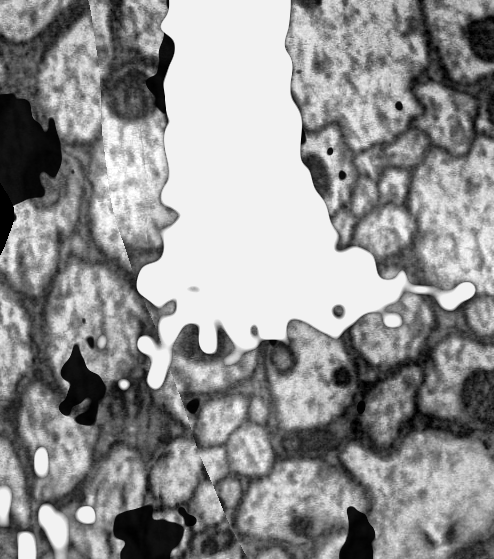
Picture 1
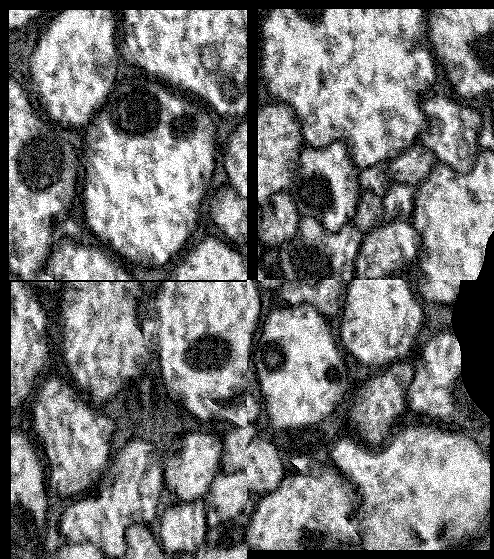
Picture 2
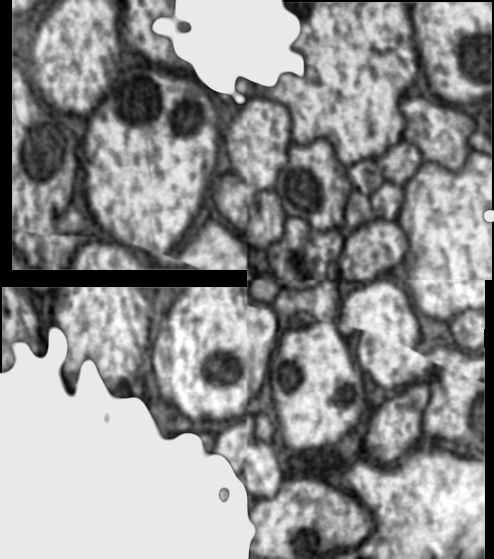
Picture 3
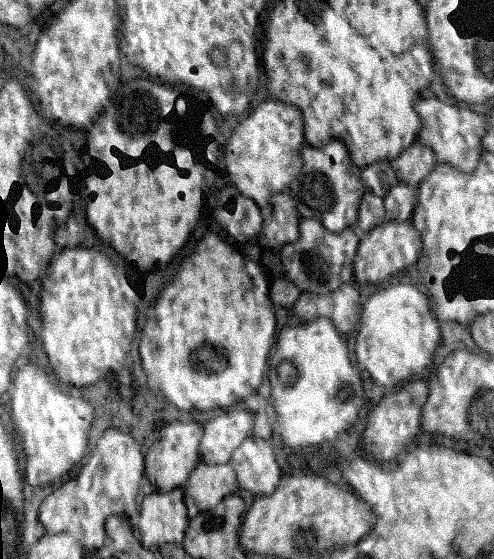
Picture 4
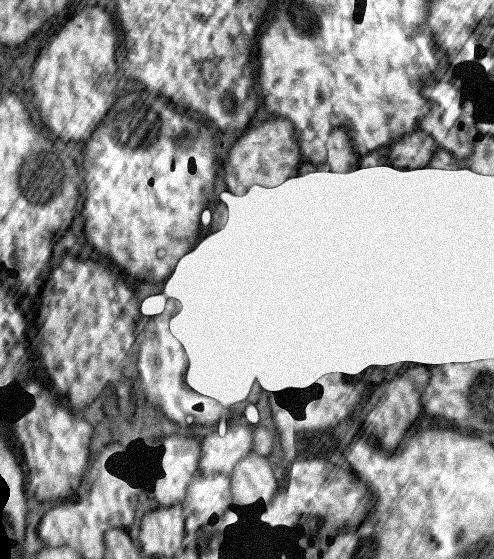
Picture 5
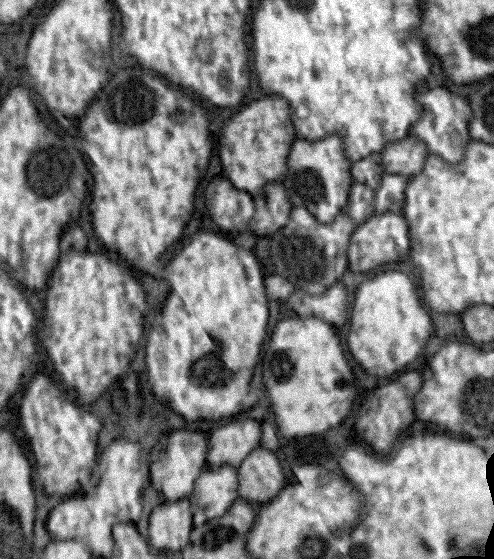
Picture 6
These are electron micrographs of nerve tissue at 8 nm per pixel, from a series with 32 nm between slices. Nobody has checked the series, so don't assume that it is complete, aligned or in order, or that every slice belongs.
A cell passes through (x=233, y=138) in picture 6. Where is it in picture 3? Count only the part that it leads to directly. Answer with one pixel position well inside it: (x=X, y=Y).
(x=252, y=148)

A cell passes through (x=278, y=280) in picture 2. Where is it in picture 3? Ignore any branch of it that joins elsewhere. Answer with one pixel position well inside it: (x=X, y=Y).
(x=262, y=289)

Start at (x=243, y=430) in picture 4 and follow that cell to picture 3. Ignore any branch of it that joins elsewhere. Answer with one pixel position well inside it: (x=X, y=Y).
(x=236, y=443)

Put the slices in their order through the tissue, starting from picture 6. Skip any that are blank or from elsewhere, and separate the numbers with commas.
6, 5, 2, 1, 4, 3

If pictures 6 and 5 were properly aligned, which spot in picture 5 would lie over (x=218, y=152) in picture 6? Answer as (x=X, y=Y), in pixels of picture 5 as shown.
(x=224, y=176)

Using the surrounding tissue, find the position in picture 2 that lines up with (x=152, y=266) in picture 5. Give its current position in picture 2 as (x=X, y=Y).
(x=151, y=251)

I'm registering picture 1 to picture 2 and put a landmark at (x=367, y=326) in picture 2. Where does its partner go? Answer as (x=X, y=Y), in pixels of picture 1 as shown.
(x=377, y=328)

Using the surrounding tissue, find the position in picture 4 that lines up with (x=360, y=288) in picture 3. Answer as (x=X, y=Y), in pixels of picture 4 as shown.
(x=381, y=291)

